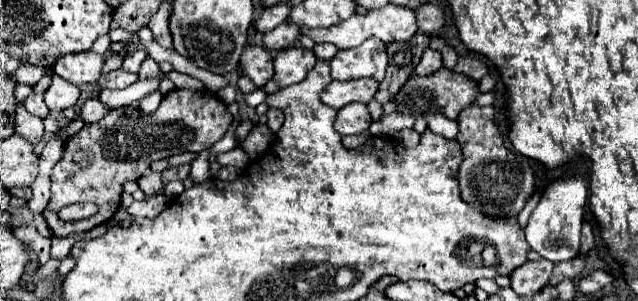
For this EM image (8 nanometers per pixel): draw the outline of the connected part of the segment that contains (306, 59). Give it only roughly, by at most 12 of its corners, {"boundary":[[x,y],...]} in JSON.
{"boundary":[[290,47],[274,59],[266,93],[294,85],[312,69],[312,51]]}

